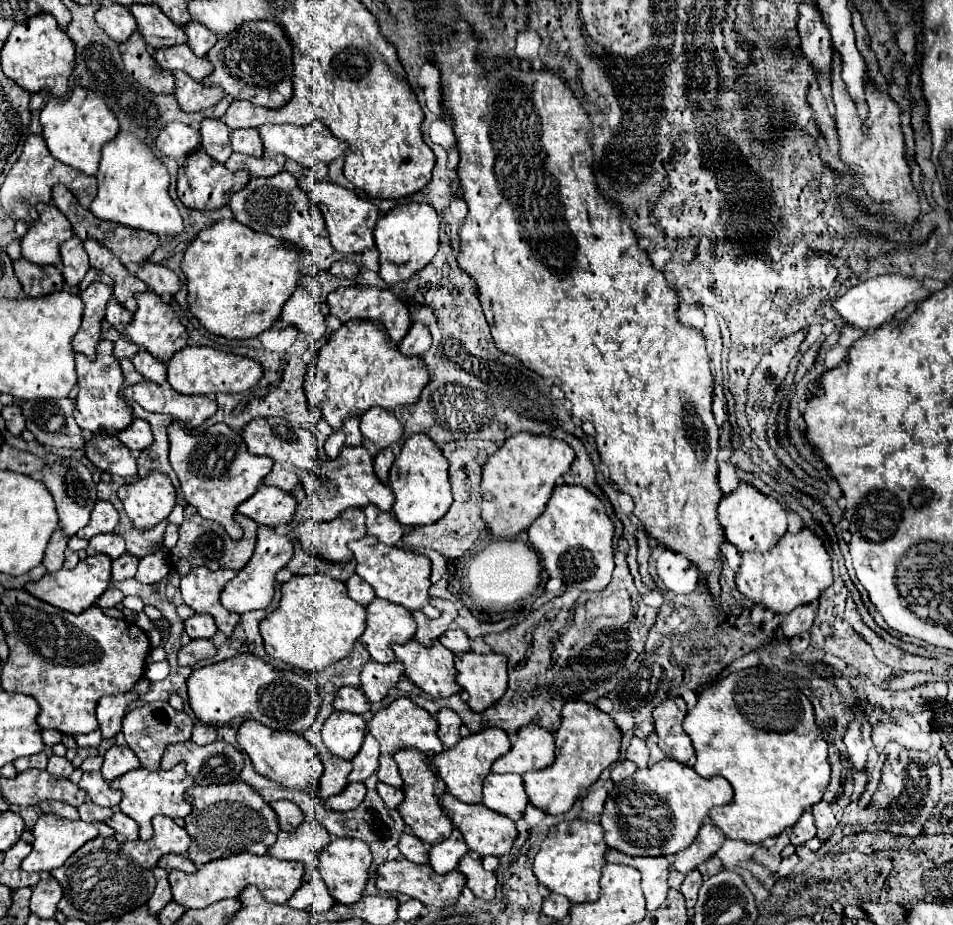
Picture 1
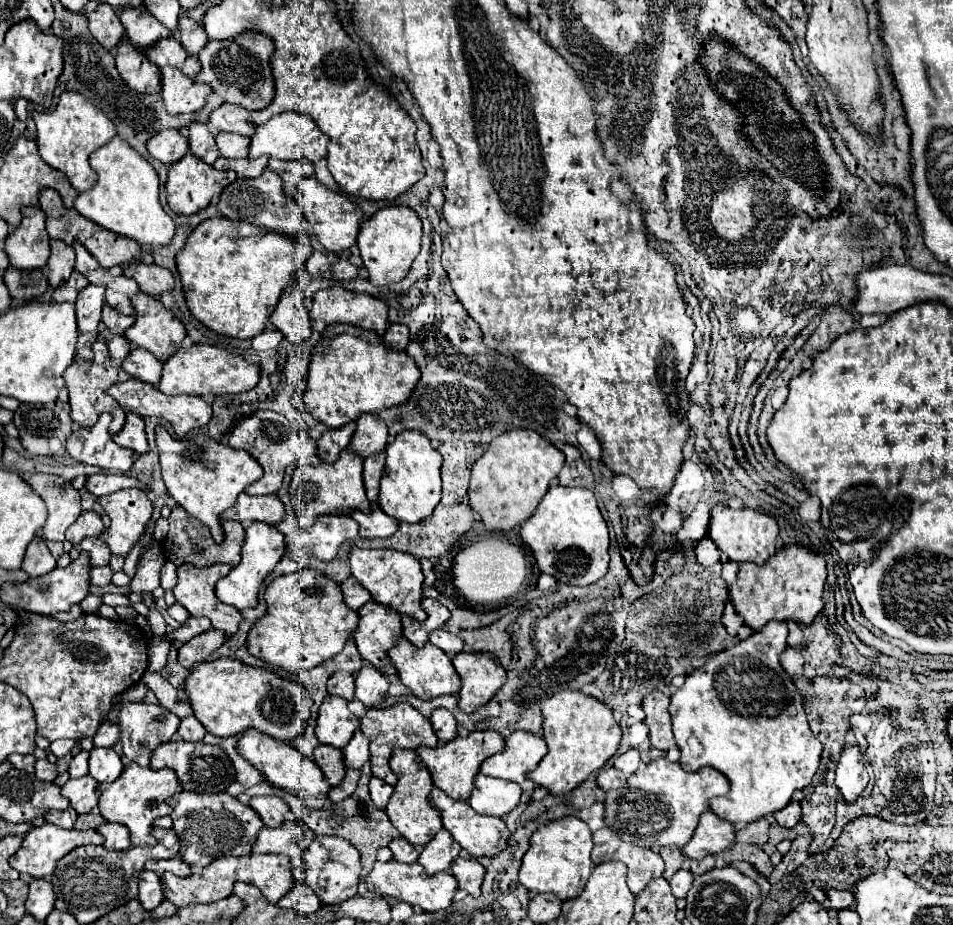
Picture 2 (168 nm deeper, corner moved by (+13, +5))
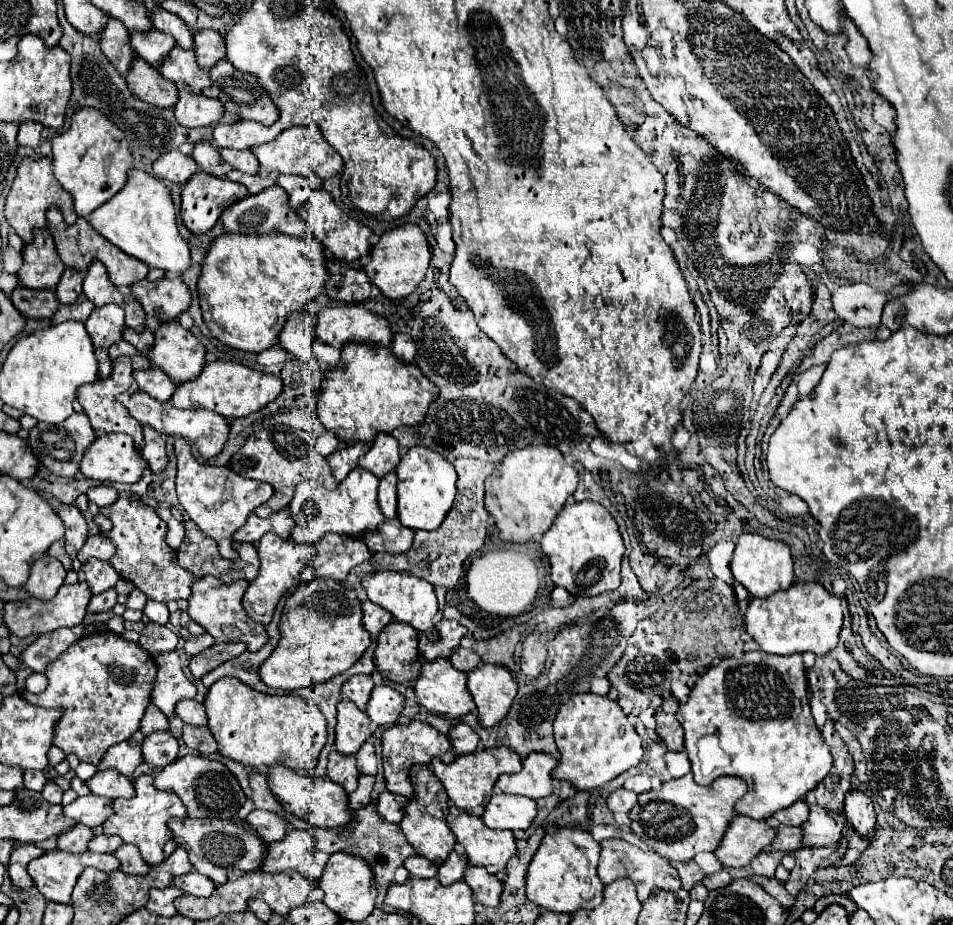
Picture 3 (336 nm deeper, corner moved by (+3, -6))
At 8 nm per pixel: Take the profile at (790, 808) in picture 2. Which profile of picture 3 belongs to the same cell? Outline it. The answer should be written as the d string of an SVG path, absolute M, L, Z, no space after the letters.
M801 799L801 801L789 805L787 809L781 809L777 813L773 813L773 819L777 819L783 825L803 825L807 821L807 815L809 815L809 807Z

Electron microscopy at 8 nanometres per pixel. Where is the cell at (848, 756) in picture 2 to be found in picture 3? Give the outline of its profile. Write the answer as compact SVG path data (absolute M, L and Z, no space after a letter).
M849 791L845 797L845 817L849 825L867 841L875 837L877 831L877 815L873 809L873 801L863 791Z

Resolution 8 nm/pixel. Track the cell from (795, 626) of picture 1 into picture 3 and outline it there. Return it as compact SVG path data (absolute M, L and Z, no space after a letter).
M751 651L751 653L743 653L741 657L727 657L723 659L719 665L709 667L693 685L687 703L683 703L677 711L677 721L683 725L685 729L685 749L689 753L689 761L691 761L691 769L695 775L695 781L715 781L721 775L735 775L747 781L749 791L745 793L743 799L737 801L737 813L739 815L747 815L753 819L765 819L771 817L775 811L789 807L791 803L799 801L805 797L807 791L815 789L825 775L829 775L831 769L831 753L829 747L825 745L825 741L821 739L819 729L815 727L811 709L809 709L809 697L807 697L807 679L805 679L805 667L801 661L801 655L789 655L789 657L777 657L777 655L769 655L765 651Z

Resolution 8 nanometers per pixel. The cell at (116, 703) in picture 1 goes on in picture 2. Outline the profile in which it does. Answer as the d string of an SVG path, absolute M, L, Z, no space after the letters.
M109 720L99 724L99 732L93 736L95 746L103 746L103 748L113 746L117 740L119 740L119 728L117 728L117 724L113 724Z

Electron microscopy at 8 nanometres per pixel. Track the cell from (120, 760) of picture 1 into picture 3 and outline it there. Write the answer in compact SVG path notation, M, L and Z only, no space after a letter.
M109 769L109 771L99 771L95 777L87 781L87 787L93 795L109 797L109 799L131 799L135 795L133 783L125 779L121 773Z

